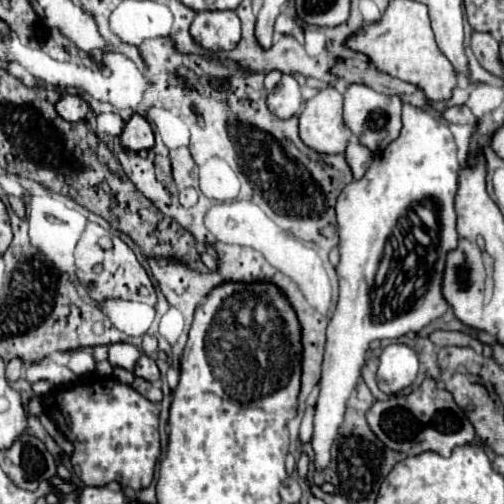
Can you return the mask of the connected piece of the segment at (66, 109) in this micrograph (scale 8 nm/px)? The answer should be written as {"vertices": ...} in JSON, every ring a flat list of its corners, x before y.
{"vertices":[[62,95,56,101,56,111,66,121,84,121,88,115,88,103,80,95]]}

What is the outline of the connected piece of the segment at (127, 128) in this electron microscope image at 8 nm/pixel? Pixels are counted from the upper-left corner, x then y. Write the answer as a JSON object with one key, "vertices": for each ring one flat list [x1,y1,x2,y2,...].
{"vertices":[[132,115,132,119,124,125,124,131,120,135,120,143,126,149,142,151,154,147,154,133,150,123,142,115]]}

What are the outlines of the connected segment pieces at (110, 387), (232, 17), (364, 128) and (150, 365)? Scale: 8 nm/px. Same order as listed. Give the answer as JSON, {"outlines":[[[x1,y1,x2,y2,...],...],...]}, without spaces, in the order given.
{"outlines":[[[96,371,82,375,76,383,68,387,54,387,44,395,44,413,54,421,56,429,74,445,70,463,74,473,84,485,104,487,110,481,118,481,122,487,132,487,134,491,146,489,152,483,156,461,160,455,160,435,158,435,158,405,140,395,134,387,116,381,110,375,98,375]],[[234,11,196,13,190,35,206,51,232,51,240,41,240,19]],[[354,83,344,93,344,123,360,139,360,143,368,147,370,151,380,151,390,141,394,141,394,137,398,137,402,129,400,109,402,109,402,101,396,95,378,93,368,85]],[[140,355,136,367,134,367,134,375,136,377,142,377,142,379,148,379,150,383,156,383,160,379,160,371,156,367,156,363,148,357,148,355]]]}

